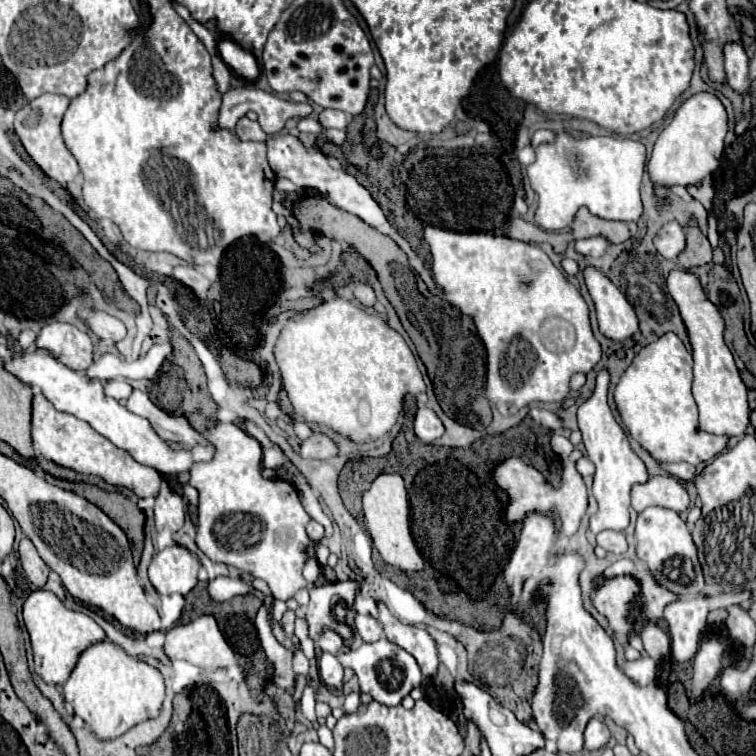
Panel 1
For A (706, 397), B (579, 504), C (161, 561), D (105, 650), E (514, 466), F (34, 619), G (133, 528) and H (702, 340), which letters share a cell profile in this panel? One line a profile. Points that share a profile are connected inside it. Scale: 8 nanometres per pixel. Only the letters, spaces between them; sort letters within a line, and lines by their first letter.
A H
B E
C
D
F
G

